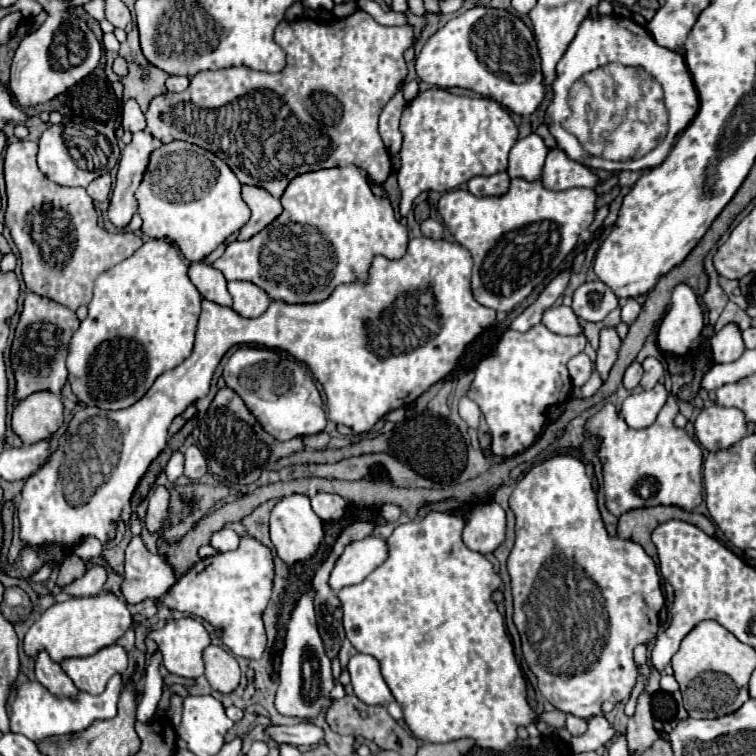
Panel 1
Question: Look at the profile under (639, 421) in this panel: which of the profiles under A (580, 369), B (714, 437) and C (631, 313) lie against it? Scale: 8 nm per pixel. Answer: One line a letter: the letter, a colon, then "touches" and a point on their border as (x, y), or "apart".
A: apart
B: apart
C: apart

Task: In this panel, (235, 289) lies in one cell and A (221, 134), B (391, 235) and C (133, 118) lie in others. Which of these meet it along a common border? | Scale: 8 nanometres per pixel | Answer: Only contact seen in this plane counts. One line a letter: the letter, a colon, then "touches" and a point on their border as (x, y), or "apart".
A: apart
B: touches (254, 284)
C: apart

